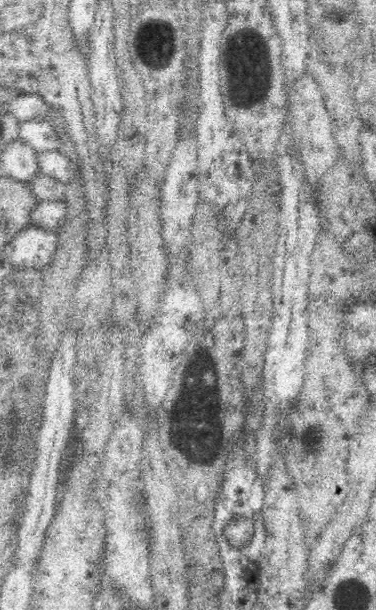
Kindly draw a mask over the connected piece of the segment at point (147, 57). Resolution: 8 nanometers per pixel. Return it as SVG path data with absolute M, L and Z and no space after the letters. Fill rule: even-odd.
M147 26L144 32L139 34L137 44L144 61L148 66L163 67L175 48L175 38L165 26ZM157 56L157 60L153 60Z

